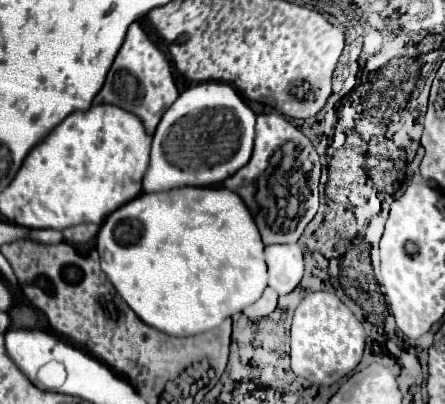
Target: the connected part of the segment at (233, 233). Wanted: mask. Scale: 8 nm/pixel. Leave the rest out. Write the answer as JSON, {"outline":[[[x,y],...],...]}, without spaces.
{"outline":[[[219,186],[219,188],[205,188],[205,190],[197,190],[197,188],[181,188],[181,190],[167,190],[161,194],[141,194],[137,196],[133,202],[121,206],[119,210],[115,210],[101,226],[99,234],[97,234],[97,250],[99,254],[109,252],[111,254],[111,262],[103,262],[103,270],[107,274],[107,278],[111,280],[111,284],[115,286],[115,290],[123,296],[123,300],[133,308],[133,312],[149,326],[169,334],[169,336],[195,336],[207,330],[217,328],[225,318],[241,312],[243,308],[247,308],[249,304],[253,304],[257,298],[261,298],[263,290],[267,288],[267,264],[265,264],[265,254],[263,254],[265,244],[261,242],[261,234],[249,214],[249,210],[245,210],[245,204],[241,202],[241,198],[237,198],[237,194],[233,194],[231,190]]]}

